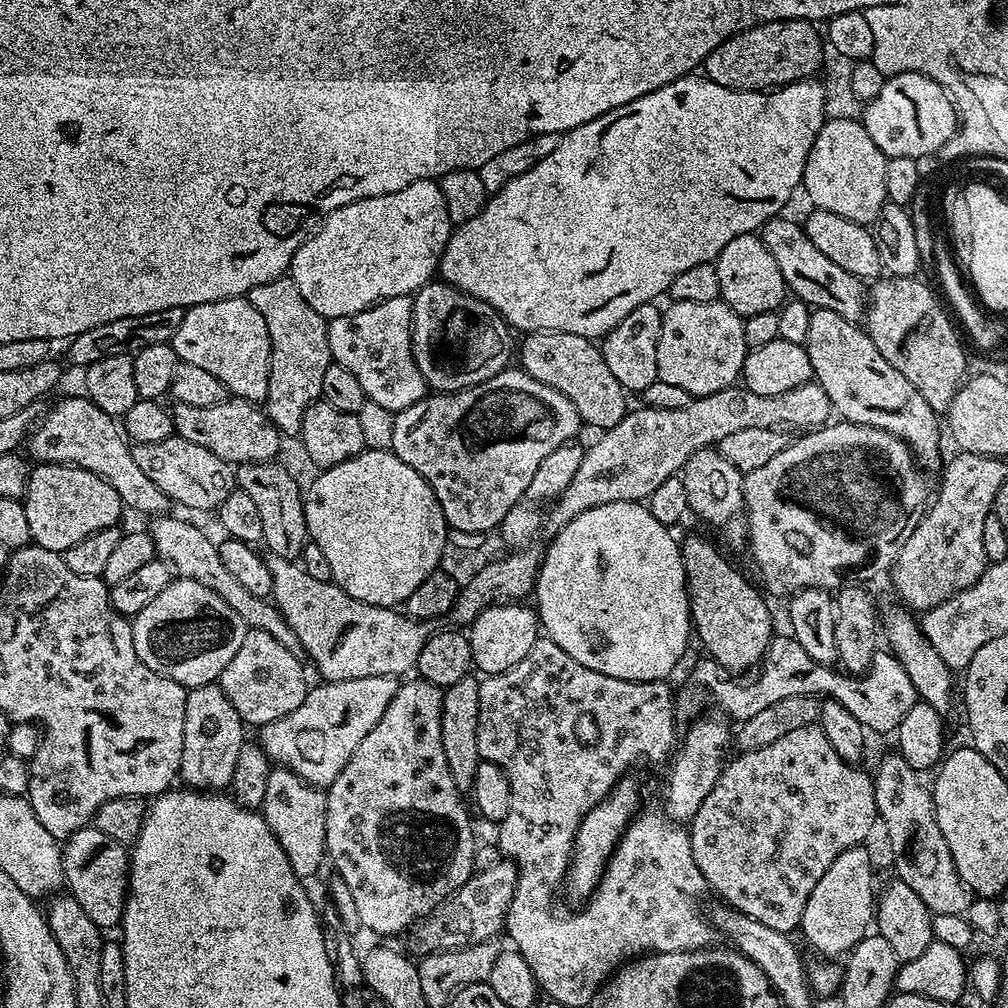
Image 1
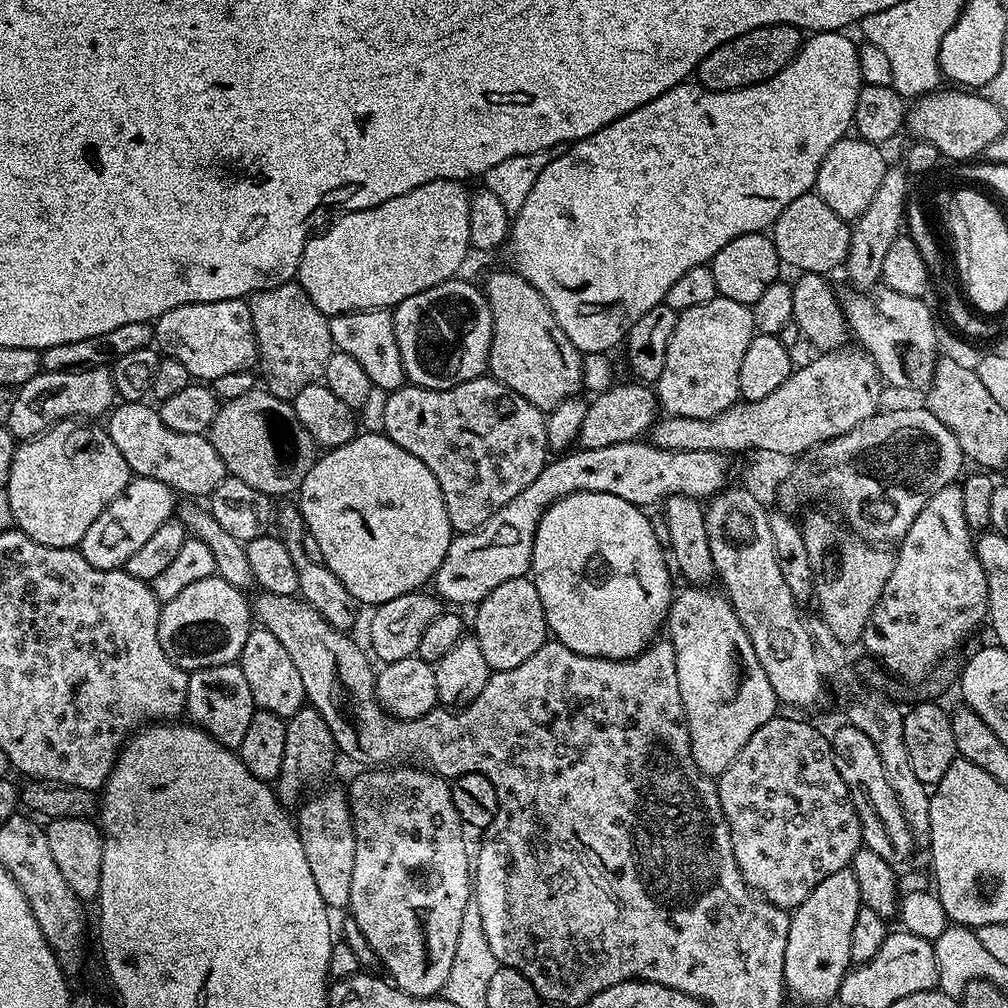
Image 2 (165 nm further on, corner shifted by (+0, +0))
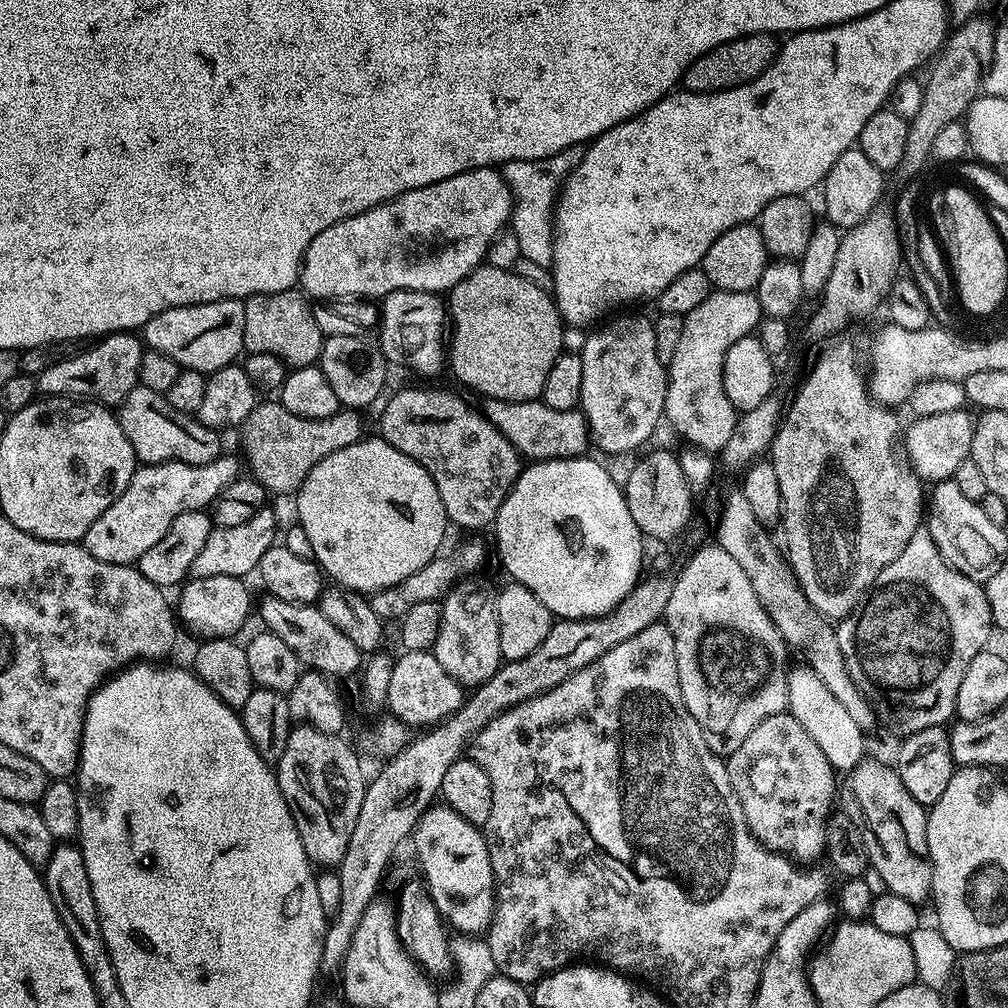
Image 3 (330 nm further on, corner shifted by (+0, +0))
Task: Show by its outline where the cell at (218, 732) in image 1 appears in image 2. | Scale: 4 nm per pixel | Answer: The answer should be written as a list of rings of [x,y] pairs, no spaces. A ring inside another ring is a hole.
[[[239,663],[210,666],[191,673],[186,690],[186,716],[196,727],[208,732],[222,746],[239,749],[246,729],[250,727],[250,718],[257,711],[254,694],[242,674]]]

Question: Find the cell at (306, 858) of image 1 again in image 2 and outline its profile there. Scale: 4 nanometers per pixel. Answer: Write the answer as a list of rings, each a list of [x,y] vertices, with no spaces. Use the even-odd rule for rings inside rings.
[[[305,706],[298,709],[293,716],[287,717],[286,754],[282,757],[280,777],[274,782],[274,791],[280,797],[281,804],[299,805],[309,791],[307,788],[318,783],[335,766],[336,756],[338,757],[338,749],[334,742],[334,734],[330,734],[326,718],[322,718],[322,714],[318,714],[316,708]]]

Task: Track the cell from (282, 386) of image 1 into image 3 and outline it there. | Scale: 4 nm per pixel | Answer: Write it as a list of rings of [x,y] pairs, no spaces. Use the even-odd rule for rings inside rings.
[[[296,290],[247,297],[244,300],[245,349],[258,354],[274,354],[274,358],[281,360],[289,369],[313,367],[320,359],[326,337],[307,302]]]

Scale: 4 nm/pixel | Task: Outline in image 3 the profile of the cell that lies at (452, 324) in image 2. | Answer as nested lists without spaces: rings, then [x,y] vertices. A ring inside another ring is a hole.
[[[392,292],[383,297],[382,304],[384,317],[380,320],[378,347],[384,353],[384,359],[393,365],[401,364],[420,376],[436,376],[443,368],[445,371],[450,360],[450,344],[446,339],[450,332],[450,312],[445,301],[435,292]]]

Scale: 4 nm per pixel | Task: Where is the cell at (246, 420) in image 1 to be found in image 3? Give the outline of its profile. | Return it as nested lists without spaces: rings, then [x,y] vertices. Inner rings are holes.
[[[278,402],[257,403],[256,409],[245,418],[238,432],[240,444],[244,447],[245,457],[243,456],[243,459],[246,461],[247,471],[249,468],[252,471],[249,473],[269,493],[297,493],[306,474],[310,474],[310,470],[314,470],[314,466],[318,466],[318,462],[322,462],[322,458],[334,454],[334,450],[346,450],[346,446],[354,446],[354,442],[361,440],[365,432],[360,416],[361,413],[356,410],[341,410],[335,412],[330,418],[311,420],[310,418],[298,418],[298,414],[290,414],[290,410],[286,410],[286,406],[282,406]]]

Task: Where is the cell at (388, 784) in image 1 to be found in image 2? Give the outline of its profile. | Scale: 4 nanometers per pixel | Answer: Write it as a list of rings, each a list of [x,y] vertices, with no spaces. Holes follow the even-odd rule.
[[[376,766],[371,770],[360,770],[356,777],[352,780],[352,785],[347,785],[346,791],[348,794],[348,805],[352,811],[352,821],[354,822],[354,878],[350,882],[350,902],[348,903],[348,908],[350,909],[350,919],[354,922],[358,922],[358,927],[362,930],[362,934],[365,935],[366,942],[369,944],[375,959],[378,964],[385,968],[388,973],[386,973],[387,979],[391,983],[395,984],[397,988],[402,989],[406,994],[411,996],[435,996],[440,994],[443,990],[444,983],[446,982],[448,975],[450,974],[450,968],[453,965],[454,954],[458,943],[459,927],[462,923],[462,914],[466,911],[467,900],[471,895],[471,885],[470,877],[467,872],[467,860],[470,855],[470,848],[468,849],[468,844],[464,841],[464,832],[466,833],[466,825],[463,820],[461,820],[458,810],[454,810],[454,798],[452,797],[452,790],[449,781],[443,776],[436,776],[433,772],[428,771],[427,768],[423,766]]]

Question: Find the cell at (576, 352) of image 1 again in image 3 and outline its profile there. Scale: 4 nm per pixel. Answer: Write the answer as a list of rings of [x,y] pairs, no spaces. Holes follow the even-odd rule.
[[[475,268],[450,289],[446,300],[450,309],[450,372],[452,368],[453,374],[466,387],[481,392],[482,397],[512,403],[540,400],[546,378],[550,375],[550,366],[554,366],[566,348],[566,325],[549,289],[539,288],[534,281],[518,273],[511,268]]]

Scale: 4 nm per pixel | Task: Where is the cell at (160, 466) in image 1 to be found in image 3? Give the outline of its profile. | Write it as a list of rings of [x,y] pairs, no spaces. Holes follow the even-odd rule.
[[[139,386],[132,388],[130,394],[126,394],[126,398],[120,401],[118,415],[122,434],[130,438],[130,446],[134,446],[134,454],[141,465],[165,464],[171,460],[177,460],[183,464],[213,464],[222,455],[221,433],[217,429],[206,427],[202,421],[196,419],[195,415],[174,410],[174,406],[170,406],[165,393],[146,390]]]

